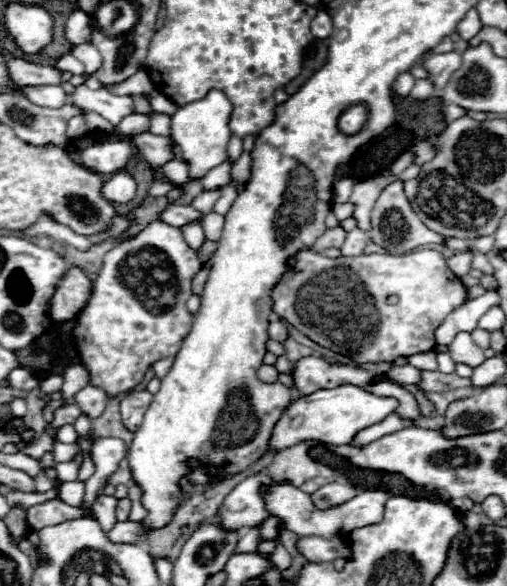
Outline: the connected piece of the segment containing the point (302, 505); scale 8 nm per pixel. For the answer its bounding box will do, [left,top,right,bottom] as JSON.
[265,482,389,540]

